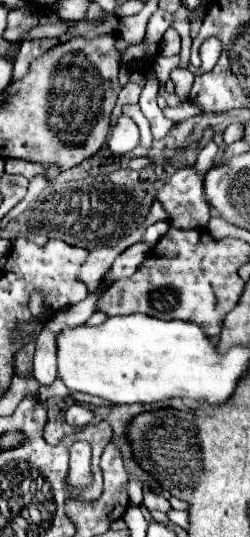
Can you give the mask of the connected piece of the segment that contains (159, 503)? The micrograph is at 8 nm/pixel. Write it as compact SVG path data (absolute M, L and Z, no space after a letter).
M144 489L144 505L148 507L148 511L162 511L162 513L172 511L172 505L164 497L154 495L148 489Z

